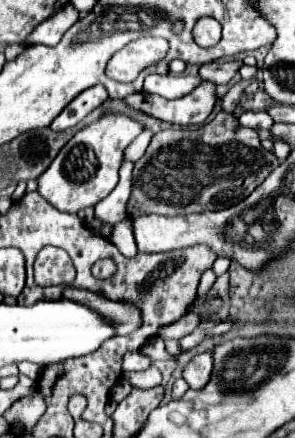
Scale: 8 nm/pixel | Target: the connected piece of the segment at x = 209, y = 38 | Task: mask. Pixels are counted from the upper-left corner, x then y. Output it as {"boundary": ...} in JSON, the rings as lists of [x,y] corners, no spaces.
{"boundary":[[[202,17],[194,27],[194,39],[200,47],[212,47],[220,41],[220,23],[210,17]]]}

